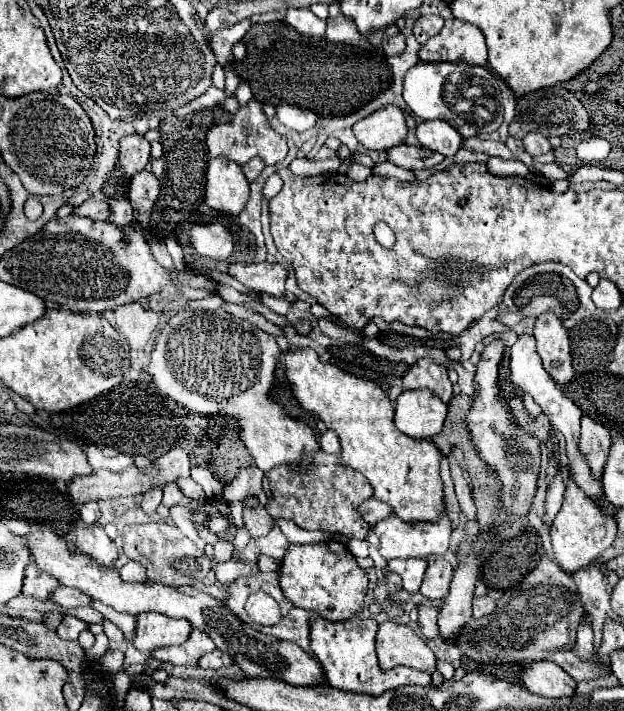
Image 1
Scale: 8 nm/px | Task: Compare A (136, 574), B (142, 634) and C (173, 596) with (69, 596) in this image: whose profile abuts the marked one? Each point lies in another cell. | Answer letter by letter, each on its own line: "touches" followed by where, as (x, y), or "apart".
A: apart
B: apart
C: touches (78, 589)

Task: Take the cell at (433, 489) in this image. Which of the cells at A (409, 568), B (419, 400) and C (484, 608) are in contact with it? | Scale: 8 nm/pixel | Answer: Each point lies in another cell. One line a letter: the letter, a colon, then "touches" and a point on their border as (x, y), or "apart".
A: apart
B: touches (402, 431)
C: apart

